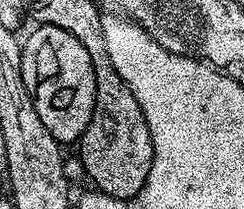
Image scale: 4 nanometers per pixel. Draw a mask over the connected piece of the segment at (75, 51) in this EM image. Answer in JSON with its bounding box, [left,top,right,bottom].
[21,23,96,144]

